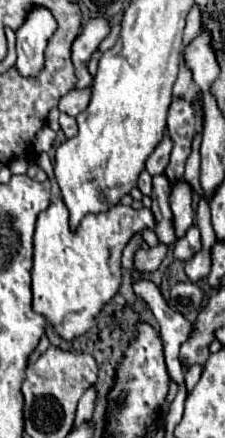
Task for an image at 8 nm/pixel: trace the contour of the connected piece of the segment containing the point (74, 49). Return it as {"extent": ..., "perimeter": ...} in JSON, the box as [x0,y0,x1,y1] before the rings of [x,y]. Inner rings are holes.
{"extent":[71,17,111,89],"perimeter":[[[95,17],[75,37],[75,41],[71,45],[71,61],[75,65],[79,89],[91,85],[91,75],[87,71],[87,63],[89,63],[93,51],[99,47],[99,43],[109,35],[109,31],[111,31],[109,21],[103,19],[103,17]]]}

